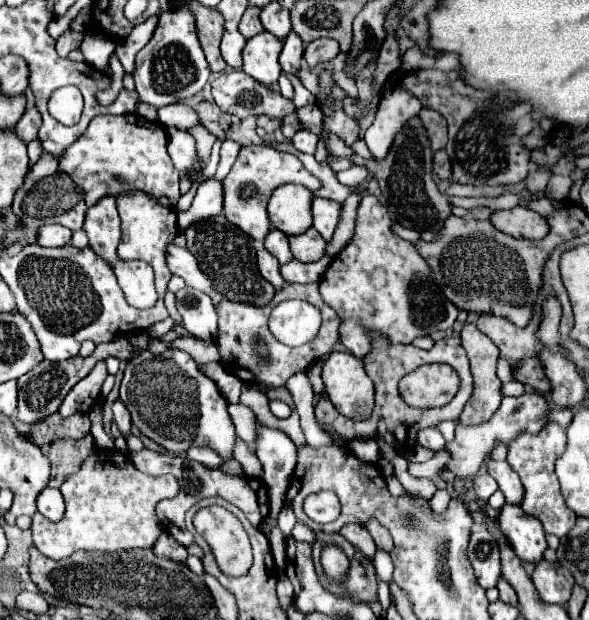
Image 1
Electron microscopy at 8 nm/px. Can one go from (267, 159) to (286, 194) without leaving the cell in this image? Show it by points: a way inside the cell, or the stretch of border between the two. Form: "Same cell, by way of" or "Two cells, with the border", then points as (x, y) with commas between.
Two cells, with the border (272, 228), (271, 220), (268, 218), (267, 205), (272, 192), (277, 187), (286, 184), (301, 184), (312, 192)

